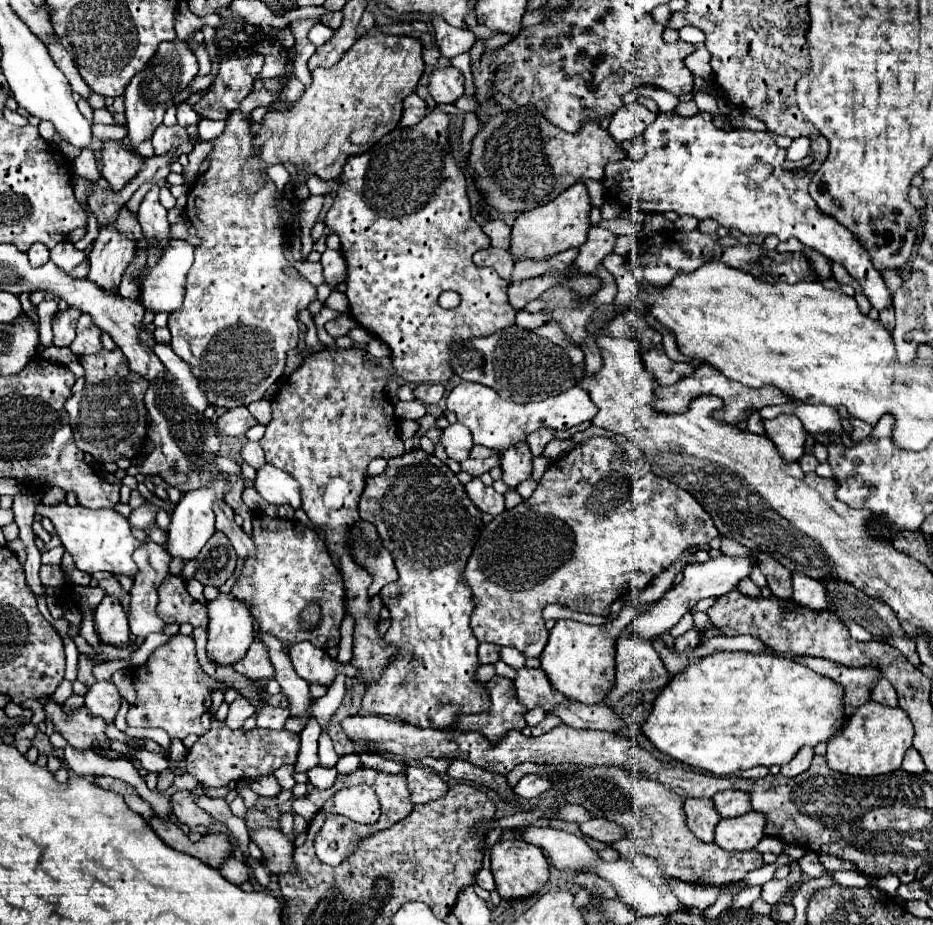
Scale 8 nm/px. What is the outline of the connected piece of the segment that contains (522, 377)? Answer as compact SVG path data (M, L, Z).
M555 321L541 325L537 331L511 325L489 337L475 337L473 345L483 355L483 367L465 373L457 369L455 375L465 381L487 385L497 391L499 397L515 403L541 401L543 395L551 397L571 389L579 381L579 369L583 367L581 347L575 345Z

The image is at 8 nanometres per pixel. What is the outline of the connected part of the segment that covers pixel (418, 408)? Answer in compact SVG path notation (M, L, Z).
M417 399L407 401L407 403L397 403L397 417L399 419L421 419L423 415L425 415L425 407Z

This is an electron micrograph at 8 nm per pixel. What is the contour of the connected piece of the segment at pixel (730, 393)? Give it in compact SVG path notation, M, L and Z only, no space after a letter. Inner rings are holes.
M703 363L699 365L691 377L681 379L679 383L671 385L671 387L655 387L655 395L657 399L651 403L651 407L659 413L683 413L687 411L689 403L693 397L699 395L715 395L719 399L723 399L723 407L715 413L715 419L723 419L725 423L737 425L745 419L749 419L751 411L759 411L767 405L783 405L787 403L787 397L777 389L777 387L759 387L759 389L751 389L751 387L743 387L741 383L735 383L731 379L727 379L719 369Z

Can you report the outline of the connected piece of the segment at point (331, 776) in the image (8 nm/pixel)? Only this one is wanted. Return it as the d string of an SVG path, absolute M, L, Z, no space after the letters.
M314 767L307 771L309 782L314 784L315 788L325 790L333 785L338 772L334 768Z

